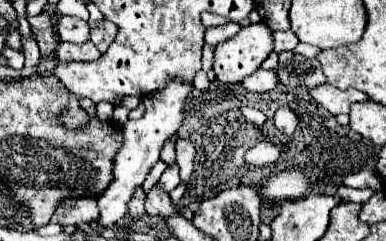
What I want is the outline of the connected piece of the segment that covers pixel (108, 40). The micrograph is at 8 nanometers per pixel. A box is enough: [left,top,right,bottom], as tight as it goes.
[91,21,117,53]

